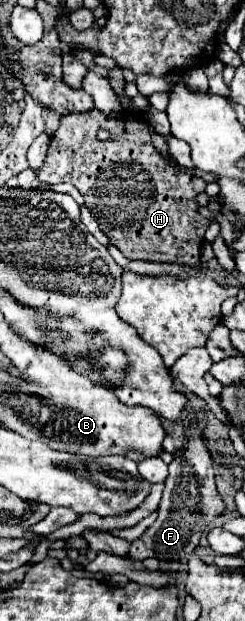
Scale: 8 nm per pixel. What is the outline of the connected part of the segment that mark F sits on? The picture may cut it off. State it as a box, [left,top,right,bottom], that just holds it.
[130,435,226,561]

